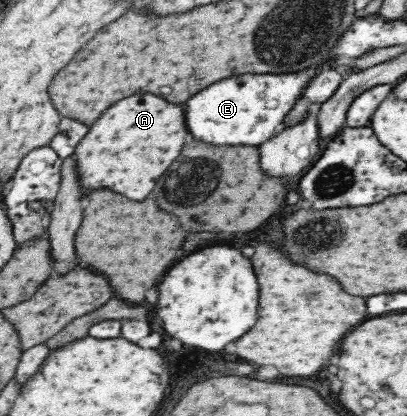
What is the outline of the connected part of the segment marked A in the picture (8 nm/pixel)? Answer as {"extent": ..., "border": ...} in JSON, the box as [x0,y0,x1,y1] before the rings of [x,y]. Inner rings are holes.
{"extent":[73,93,188,201],"border":[[[150,93],[120,99],[104,111],[76,146],[73,156],[81,183],[86,191],[106,187],[128,199],[142,201],[152,193],[158,177],[176,161],[188,135],[180,103],[168,103]]]}

